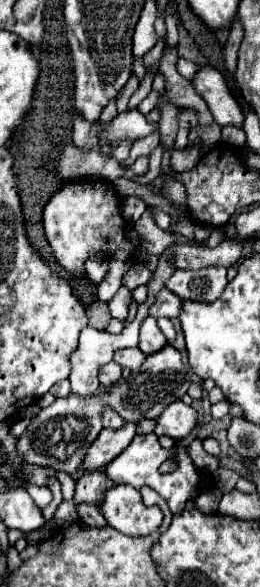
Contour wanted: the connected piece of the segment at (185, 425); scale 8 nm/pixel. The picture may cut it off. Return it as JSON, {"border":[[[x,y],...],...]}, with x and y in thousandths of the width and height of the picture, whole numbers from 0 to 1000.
{"border":[[[677,681],[669,688],[631,695],[600,719],[608,719],[592,729],[600,743],[638,739],[677,750],[700,750],[754,726],[754,698],[738,692],[715,692],[700,681]]]}

